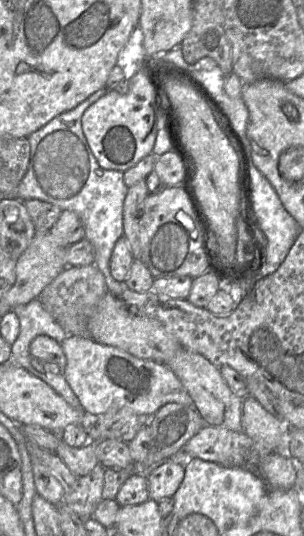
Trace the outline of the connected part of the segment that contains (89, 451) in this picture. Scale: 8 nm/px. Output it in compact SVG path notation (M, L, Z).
M60 439L55 453L76 476L82 477L99 464L95 444L93 441L88 441L84 446L72 447Z

